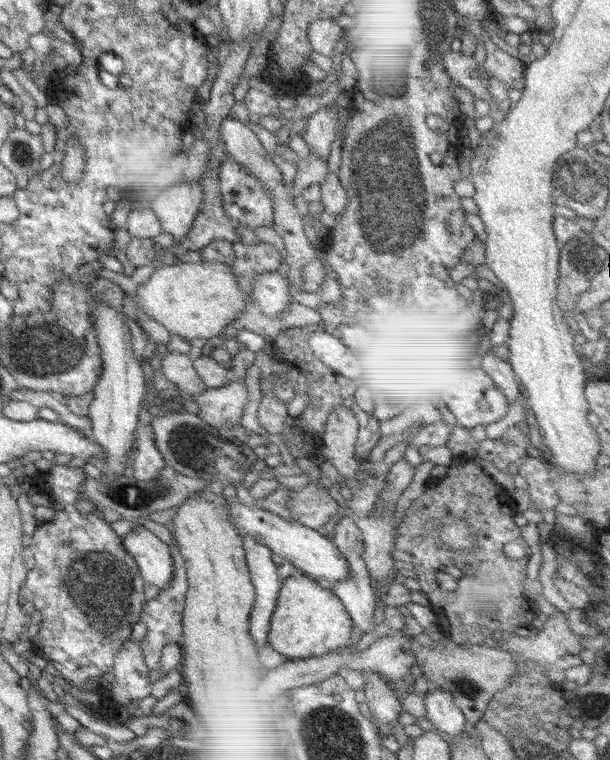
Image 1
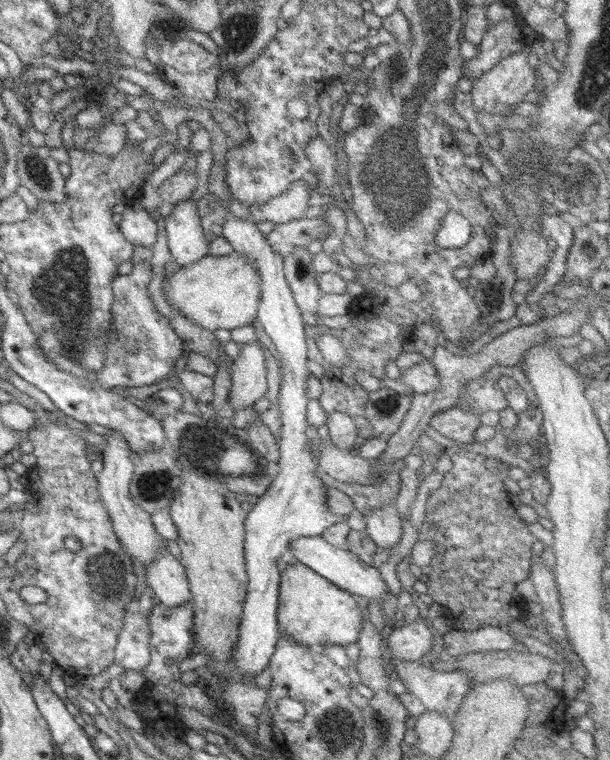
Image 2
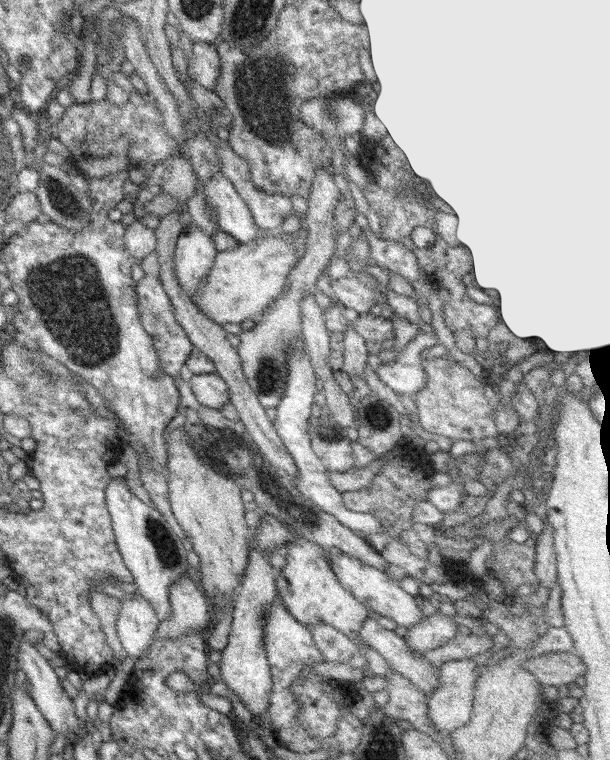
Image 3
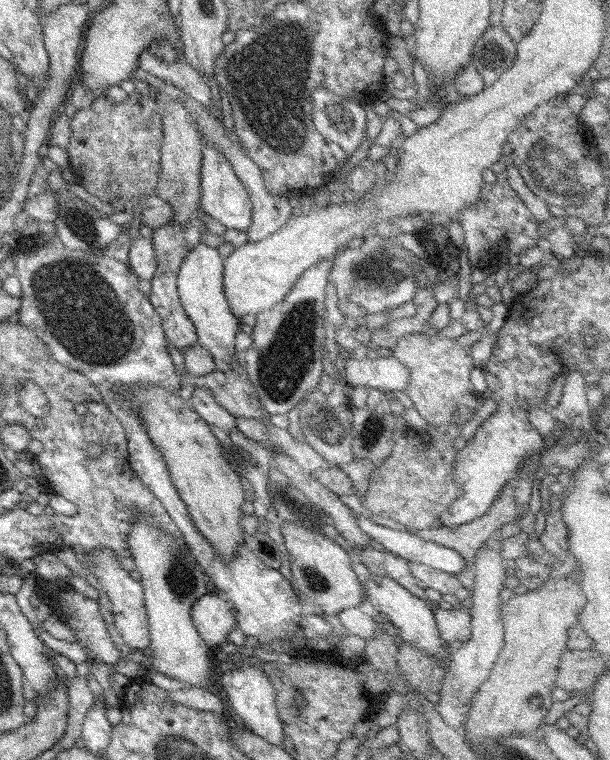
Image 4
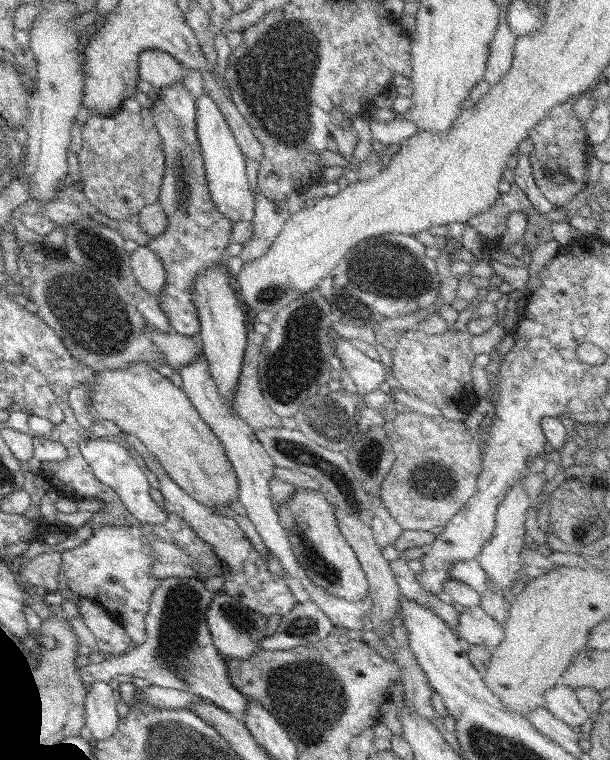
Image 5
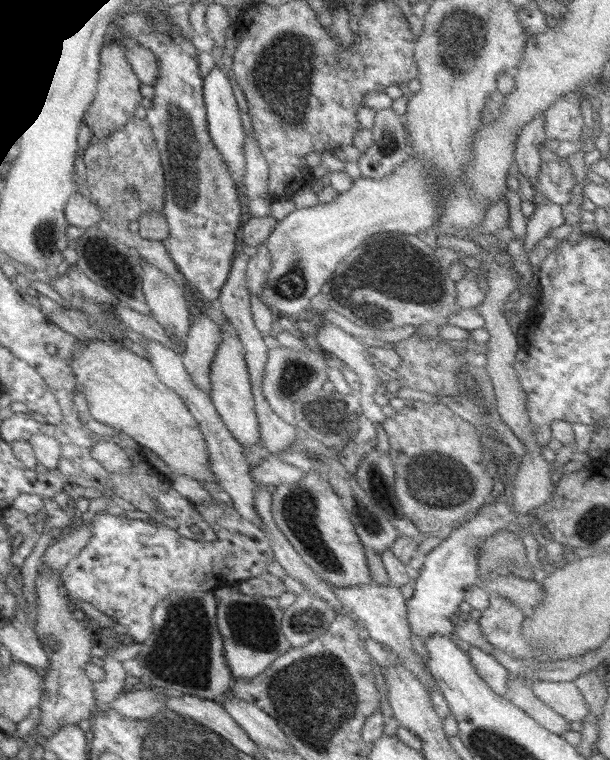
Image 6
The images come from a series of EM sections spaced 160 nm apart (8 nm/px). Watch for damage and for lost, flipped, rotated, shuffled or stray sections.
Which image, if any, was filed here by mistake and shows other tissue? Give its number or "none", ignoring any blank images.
none

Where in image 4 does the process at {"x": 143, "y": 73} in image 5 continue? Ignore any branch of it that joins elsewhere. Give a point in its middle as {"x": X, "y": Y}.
{"x": 179, "y": 73}

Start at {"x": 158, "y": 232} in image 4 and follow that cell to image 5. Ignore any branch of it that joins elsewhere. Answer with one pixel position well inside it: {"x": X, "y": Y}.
{"x": 196, "y": 235}

